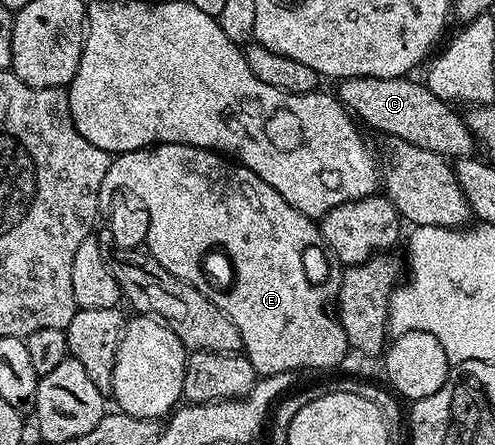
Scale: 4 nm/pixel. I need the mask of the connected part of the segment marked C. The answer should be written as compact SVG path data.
M358 76L357 78L349 78L348 80L338 81L337 91L338 100L343 103L344 108L355 117L356 121L368 124L371 128L376 128L379 132L388 132L388 137L396 140L404 140L413 146L421 146L421 150L433 150L437 154L448 158L467 158L472 155L471 151L476 151L477 141L472 136L466 119L462 115L459 116L454 112L452 105L446 100L437 98L437 94L433 94L427 88L426 83L419 84L415 78L407 76L398 76L397 78L365 78Z

